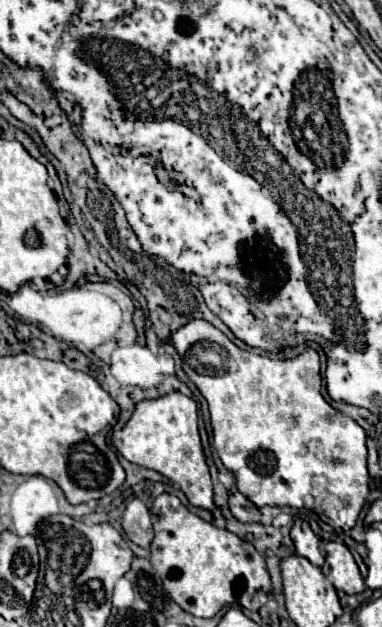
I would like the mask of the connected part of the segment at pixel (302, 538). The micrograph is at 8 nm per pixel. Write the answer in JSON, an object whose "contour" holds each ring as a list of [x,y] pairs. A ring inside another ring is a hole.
{"contour":[[[297,520],[293,524],[291,540],[293,540],[295,550],[297,550],[299,556],[305,556],[315,566],[323,566],[325,560],[323,560],[323,556],[319,552],[319,538],[305,520]]]}

